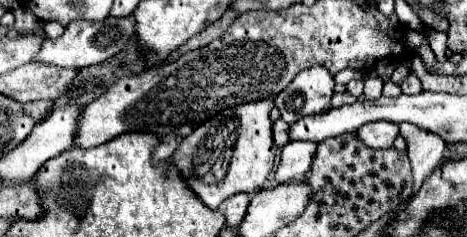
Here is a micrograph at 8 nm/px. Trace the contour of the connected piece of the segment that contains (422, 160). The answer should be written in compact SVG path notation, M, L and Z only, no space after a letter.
M403 122L399 124L399 128L401 128L401 136L407 142L407 156L411 160L413 178L415 178L413 182L413 194L415 194L419 192L425 178L433 172L433 168L443 158L447 142L437 134L415 128L415 124L411 122Z

